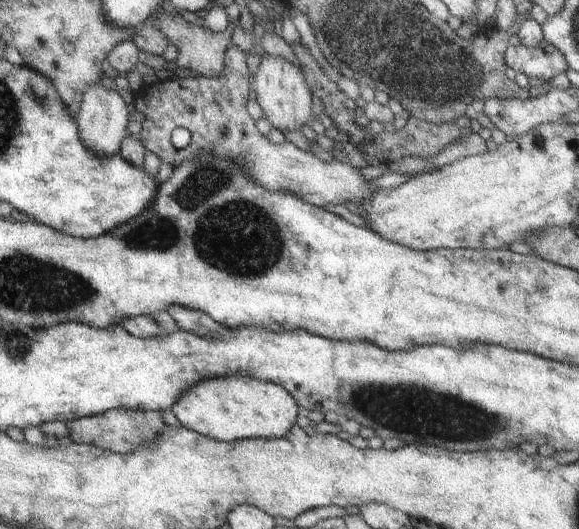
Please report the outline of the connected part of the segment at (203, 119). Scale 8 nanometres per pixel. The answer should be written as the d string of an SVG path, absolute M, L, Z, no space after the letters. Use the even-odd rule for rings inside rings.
M230 42L223 56L223 74L217 77L179 78L144 85L135 92L134 106L145 116L138 133L141 146L162 160L177 168L185 160L197 160L199 152L207 150L217 156L239 160L251 180L263 186L267 192L293 192L301 200L323 207L327 204L363 204L377 188L369 182L359 169L349 163L338 161L323 162L311 153L293 145L289 140L272 143L259 133L255 121L247 112L248 94L252 79L247 68L245 51ZM175 128L187 128L191 141L185 148L178 149L171 142Z

